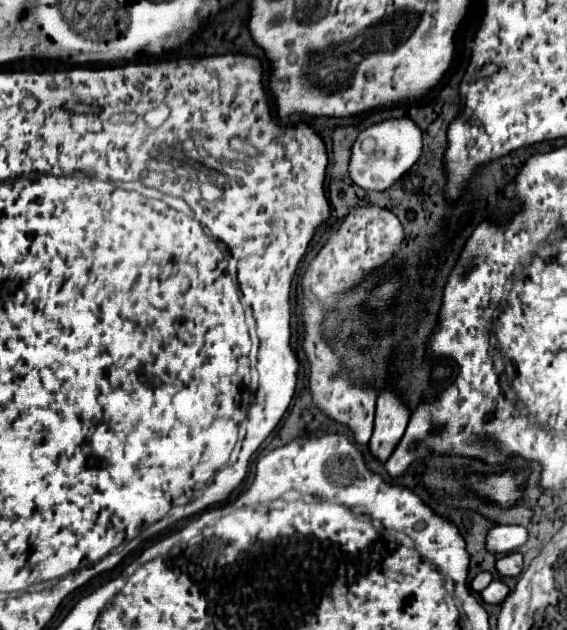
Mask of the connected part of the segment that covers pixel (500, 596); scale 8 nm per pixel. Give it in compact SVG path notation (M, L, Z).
M493 581L493 583L489 583L489 587L485 587L483 591L481 591L481 597L487 601L487 603L501 603L505 597L507 597L507 593L509 593L509 587L505 585L505 583L501 583L501 581Z

